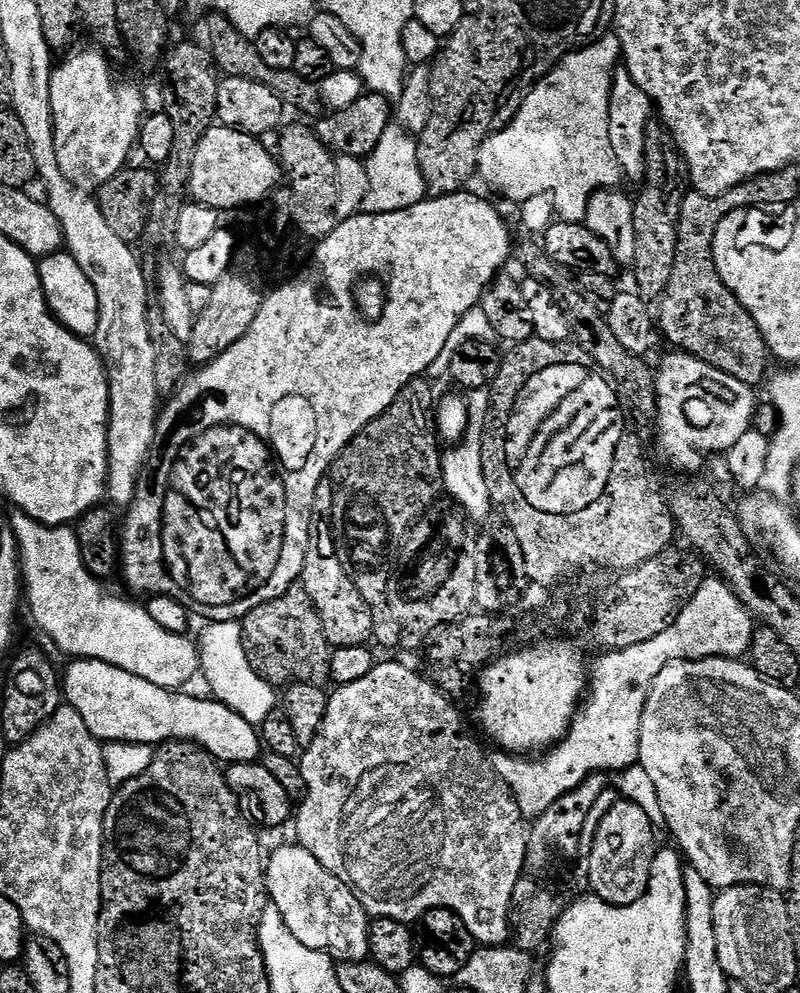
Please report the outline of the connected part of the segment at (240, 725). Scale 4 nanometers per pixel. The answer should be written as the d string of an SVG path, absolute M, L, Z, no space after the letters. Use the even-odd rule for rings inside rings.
M76 658L68 668L66 684L72 687L71 703L90 718L90 727L97 738L104 742L120 741L122 743L149 744L159 746L163 740L167 742L191 742L203 746L205 751L216 757L217 761L233 764L251 764L259 761L262 736L251 724L246 722L234 710L230 710L215 698L199 700L196 696L187 696L184 690L169 690L162 686L154 686L154 682L146 682L146 678L138 678L118 666L108 664L105 660Z

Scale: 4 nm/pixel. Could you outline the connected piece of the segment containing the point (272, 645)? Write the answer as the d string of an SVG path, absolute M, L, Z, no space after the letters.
M293 586L286 594L258 606L242 621L243 639L259 671L276 686L324 686L329 683L332 674L333 649L329 645L328 634L320 621L320 613L313 603L309 589L300 587Z

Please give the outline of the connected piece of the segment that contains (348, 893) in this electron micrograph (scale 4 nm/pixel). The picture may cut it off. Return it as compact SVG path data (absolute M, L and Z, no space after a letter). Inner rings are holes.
M280 848L270 856L266 879L271 903L281 912L288 929L306 947L335 954L348 928L367 921L369 916L356 889L329 865L328 868L308 848Z

